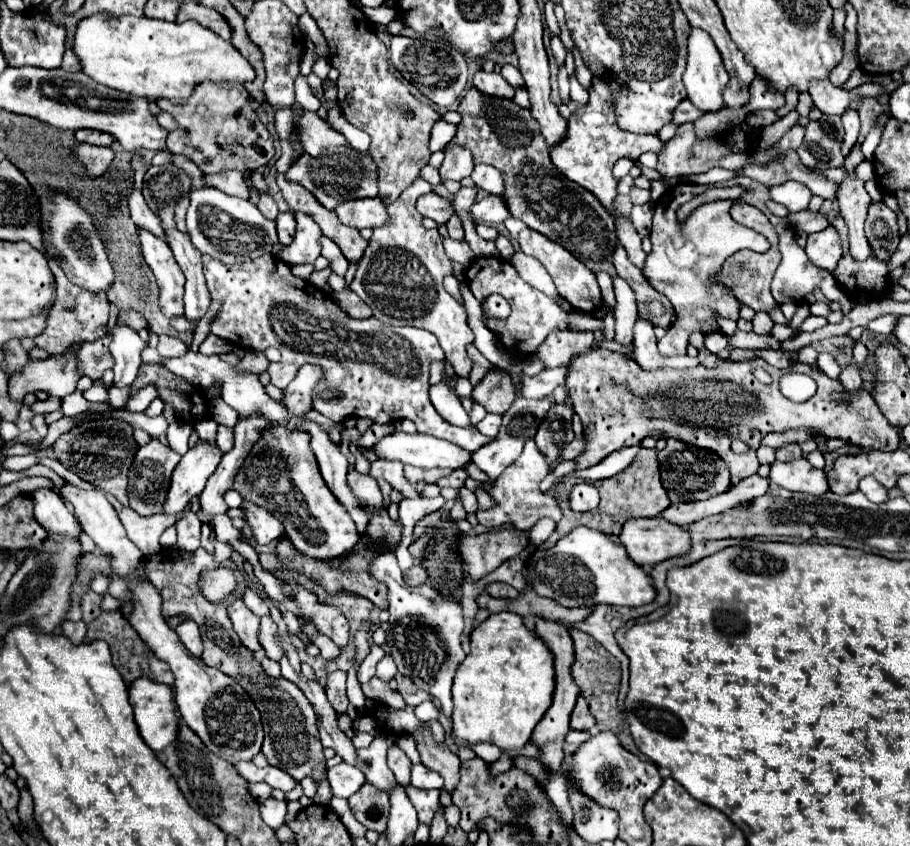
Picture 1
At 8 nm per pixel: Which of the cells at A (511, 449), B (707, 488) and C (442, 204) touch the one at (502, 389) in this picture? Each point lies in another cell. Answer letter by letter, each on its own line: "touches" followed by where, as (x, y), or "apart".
A: touches (510, 405)
B: apart
C: apart

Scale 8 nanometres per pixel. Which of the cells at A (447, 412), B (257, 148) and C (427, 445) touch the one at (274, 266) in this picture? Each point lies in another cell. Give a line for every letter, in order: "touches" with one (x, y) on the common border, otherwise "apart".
A: touches (439, 413)
B: apart
C: touches (446, 439)

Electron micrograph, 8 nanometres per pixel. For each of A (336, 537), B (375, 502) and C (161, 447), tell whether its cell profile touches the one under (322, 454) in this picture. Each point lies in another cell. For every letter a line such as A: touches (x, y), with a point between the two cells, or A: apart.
A: touches (324, 479)
B: touches (356, 495)
C: apart

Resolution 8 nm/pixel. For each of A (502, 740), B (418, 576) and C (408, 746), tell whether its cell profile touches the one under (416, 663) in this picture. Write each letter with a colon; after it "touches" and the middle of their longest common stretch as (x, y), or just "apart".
A: touches (452, 685)
B: touches (412, 585)
C: apart

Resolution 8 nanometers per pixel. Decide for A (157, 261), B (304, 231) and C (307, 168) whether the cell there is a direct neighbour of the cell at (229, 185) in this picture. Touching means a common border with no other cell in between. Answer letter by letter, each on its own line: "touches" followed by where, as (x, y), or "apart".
A: apart
B: apart
C: apart

